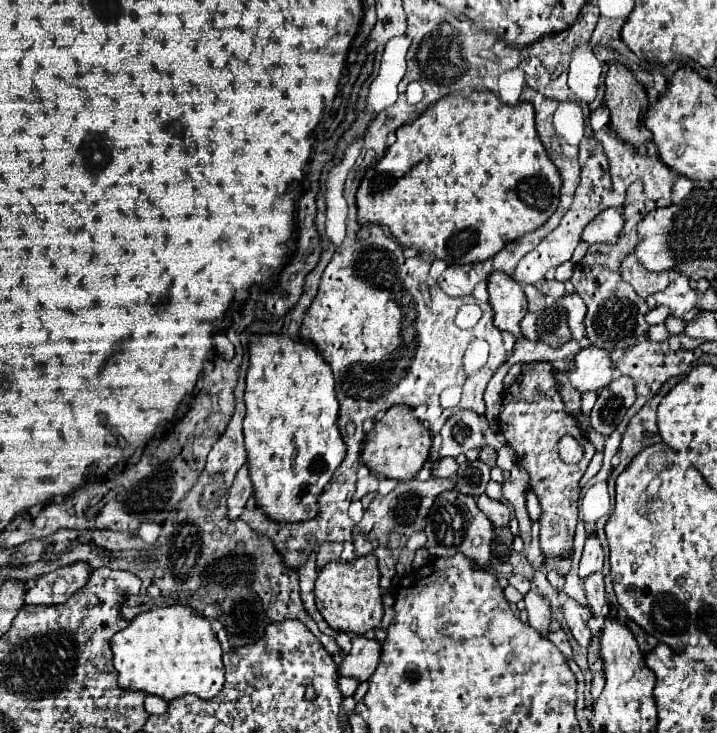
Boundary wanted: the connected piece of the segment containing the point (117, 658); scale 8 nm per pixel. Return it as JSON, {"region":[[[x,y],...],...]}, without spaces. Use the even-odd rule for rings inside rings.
{"region":[[[162,606],[140,612],[128,626],[110,640],[118,682],[128,690],[144,690],[164,700],[184,694],[214,698],[224,688],[222,646],[212,630],[212,622],[190,606]]]}

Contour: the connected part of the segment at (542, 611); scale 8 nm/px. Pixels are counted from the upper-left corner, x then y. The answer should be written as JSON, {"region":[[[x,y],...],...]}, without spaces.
{"region":[[[530,590],[524,596],[524,604],[526,604],[526,612],[528,612],[528,624],[538,632],[550,632],[548,626],[552,620],[552,612],[550,612],[548,600],[544,600],[544,596],[540,596],[538,592]]]}

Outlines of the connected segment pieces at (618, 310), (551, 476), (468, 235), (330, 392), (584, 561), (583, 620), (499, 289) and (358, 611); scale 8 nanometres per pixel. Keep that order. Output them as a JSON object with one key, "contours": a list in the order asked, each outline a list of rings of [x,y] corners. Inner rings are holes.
{"contours":[[[[634,182],[626,192],[624,202],[624,228],[618,236],[618,242],[614,244],[590,244],[586,256],[576,264],[574,274],[570,282],[574,284],[576,292],[586,302],[586,338],[592,346],[602,350],[626,350],[634,346],[636,342],[646,338],[648,324],[644,320],[644,314],[648,312],[648,306],[644,298],[632,290],[630,284],[626,284],[620,278],[620,260],[632,252],[632,244],[636,244],[636,226],[644,218],[644,192],[642,182]]],[[[550,362],[531,363],[532,370],[526,376],[520,376],[520,384],[512,384],[504,392],[502,412],[498,416],[498,428],[506,438],[506,444],[516,452],[518,464],[530,474],[530,488],[536,492],[542,516],[540,516],[540,548],[544,556],[558,556],[564,550],[572,548],[574,528],[578,520],[578,480],[588,468],[588,462],[594,456],[592,442],[584,436],[576,418],[564,412],[564,402],[558,394],[558,388],[552,378],[553,366]],[[570,434],[574,436],[582,448],[584,458],[578,464],[564,464],[558,456],[558,440]]],[[[472,92],[470,96],[448,96],[438,100],[434,106],[424,110],[420,118],[414,124],[406,124],[396,130],[396,142],[386,150],[384,158],[366,170],[364,178],[360,180],[358,192],[356,192],[356,204],[358,204],[358,224],[368,226],[386,226],[392,234],[392,238],[402,246],[402,248],[414,248],[420,256],[430,254],[438,260],[444,260],[446,264],[474,264],[474,262],[484,262],[492,254],[500,252],[504,244],[540,228],[556,210],[558,206],[558,194],[560,194],[560,174],[556,174],[556,166],[546,156],[546,150],[536,134],[534,128],[534,106],[530,102],[518,102],[514,106],[504,104],[498,100],[494,92]]],[[[252,334],[248,340],[248,352],[250,352],[250,364],[248,364],[248,372],[246,372],[246,418],[244,418],[244,438],[246,438],[246,454],[248,454],[248,468],[250,468],[250,480],[256,492],[256,504],[272,518],[278,522],[300,522],[300,520],[308,520],[316,516],[316,500],[322,492],[322,488],[330,482],[332,472],[336,470],[336,466],[344,460],[344,442],[340,438],[336,420],[338,420],[338,400],[334,394],[334,376],[330,366],[326,364],[326,360],[320,356],[320,350],[306,342],[306,340],[294,340],[290,336],[280,336],[280,334]]],[[[590,536],[584,544],[584,552],[582,552],[582,558],[580,558],[580,568],[578,568],[578,574],[580,578],[588,578],[590,574],[594,572],[600,572],[602,570],[602,562],[604,562],[604,552],[602,552],[602,546],[598,542],[596,536]]],[[[566,598],[562,610],[564,610],[564,620],[566,620],[572,636],[576,638],[576,642],[580,644],[580,648],[586,650],[586,648],[588,648],[588,642],[590,642],[590,638],[592,638],[590,628],[588,628],[588,618],[590,618],[590,616],[588,616],[588,610],[584,610],[584,608],[582,608],[576,600],[572,600],[572,598]]],[[[494,272],[488,278],[488,294],[494,310],[494,324],[500,330],[520,336],[518,324],[528,310],[526,310],[526,296],[518,286],[518,282],[514,282],[512,276],[508,274]]],[[[372,554],[356,558],[352,562],[328,562],[316,578],[314,594],[318,612],[336,632],[352,632],[362,636],[380,626],[382,620],[380,572],[378,562]]]]}

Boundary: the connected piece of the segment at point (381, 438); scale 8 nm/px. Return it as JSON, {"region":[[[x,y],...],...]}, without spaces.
{"region":[[[392,406],[382,416],[382,420],[378,420],[374,428],[366,432],[362,462],[376,476],[386,476],[402,482],[402,480],[410,480],[420,472],[420,468],[428,460],[428,452],[430,452],[428,428],[414,418],[408,406]]]}

